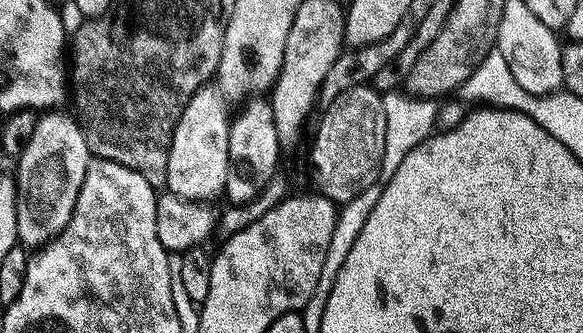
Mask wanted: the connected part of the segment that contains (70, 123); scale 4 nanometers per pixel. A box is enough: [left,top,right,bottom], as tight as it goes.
[17,113,93,249]

